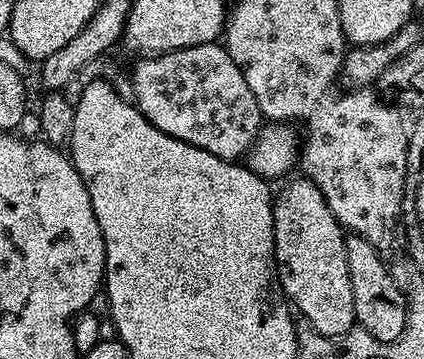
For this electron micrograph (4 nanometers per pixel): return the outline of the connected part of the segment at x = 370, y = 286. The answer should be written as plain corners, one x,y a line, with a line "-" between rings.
351,233
346,240
346,255
357,325
378,341
396,342
406,328
407,295
403,287
391,276
390,266
366,238

